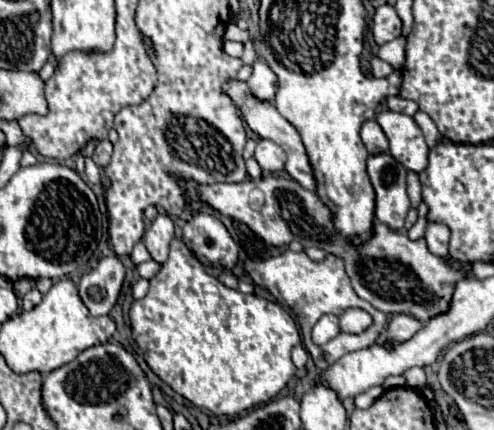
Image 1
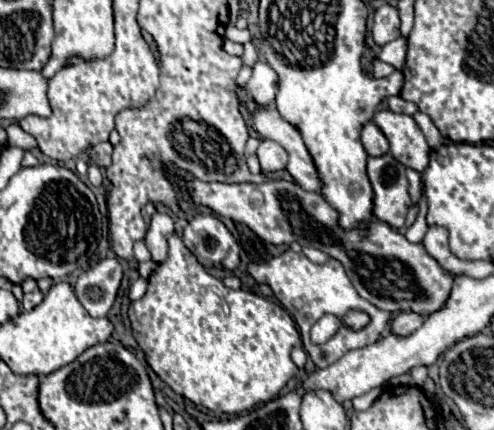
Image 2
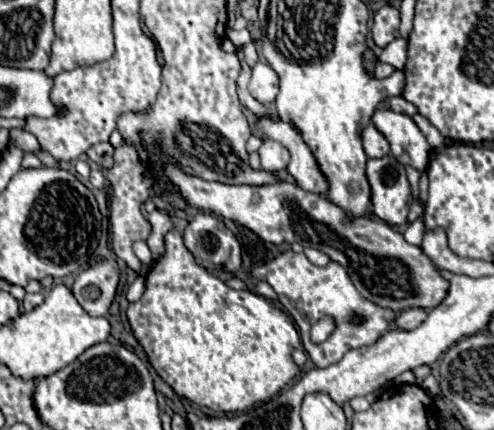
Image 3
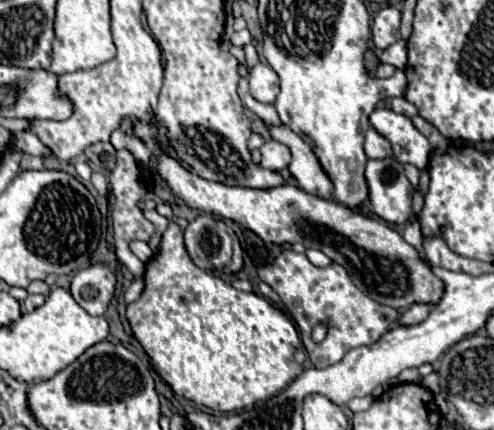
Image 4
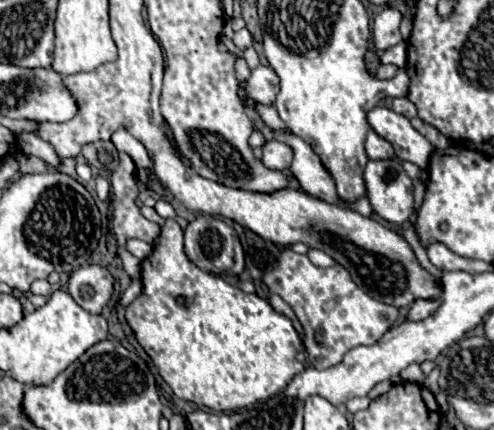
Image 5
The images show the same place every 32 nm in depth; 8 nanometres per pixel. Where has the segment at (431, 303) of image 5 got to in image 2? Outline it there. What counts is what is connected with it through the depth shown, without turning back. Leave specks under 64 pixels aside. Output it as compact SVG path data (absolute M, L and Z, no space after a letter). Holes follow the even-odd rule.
M402 312L392 320L390 332L396 332L396 336L406 336L408 332L414 332L416 328L420 328L422 322L424 322L422 316L414 314L414 312Z

